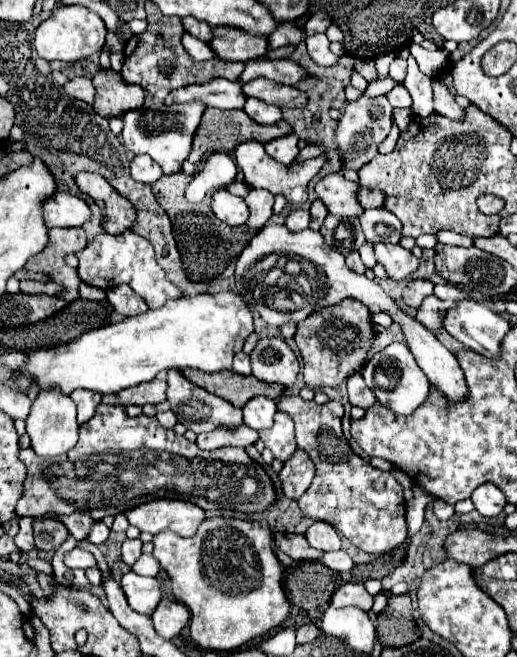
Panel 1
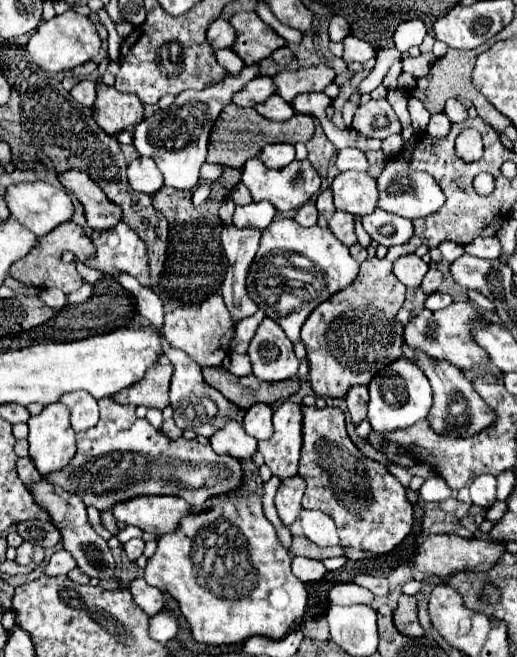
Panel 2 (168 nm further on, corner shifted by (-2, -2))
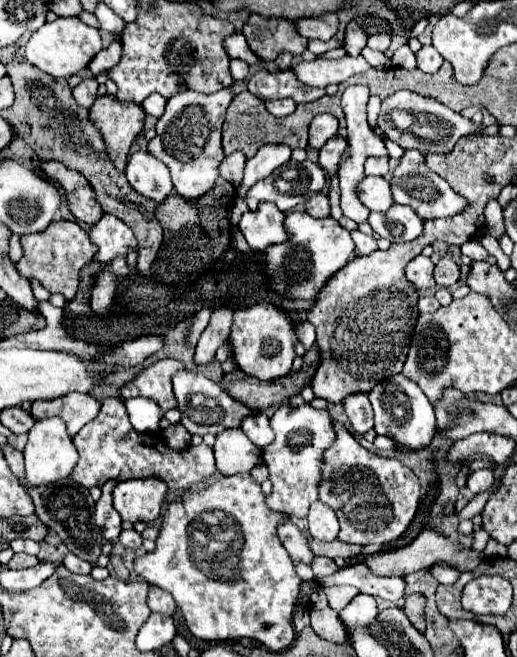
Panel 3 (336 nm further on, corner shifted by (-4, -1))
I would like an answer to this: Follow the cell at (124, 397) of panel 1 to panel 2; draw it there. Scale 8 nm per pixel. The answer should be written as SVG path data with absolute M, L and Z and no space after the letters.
M156 364L152 372L146 372L144 380L140 384L134 384L132 388L126 388L124 392L118 392L112 396L118 404L132 404L132 406L146 406L146 408L166 408L170 404L168 390L170 390L170 376L172 366L170 364Z

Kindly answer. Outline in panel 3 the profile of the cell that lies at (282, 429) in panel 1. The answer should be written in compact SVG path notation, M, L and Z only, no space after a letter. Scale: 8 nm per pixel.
M288 403L280 405L270 417L270 427L276 439L262 449L262 459L270 469L272 495L266 497L266 503L274 511L284 511L290 517L306 517L312 501L318 499L318 485L322 479L322 459L324 451L330 449L336 441L334 421L328 411L318 411L310 405L290 407Z

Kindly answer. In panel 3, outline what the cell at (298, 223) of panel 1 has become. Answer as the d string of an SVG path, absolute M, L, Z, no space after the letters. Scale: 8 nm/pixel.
M316 193L314 197L310 197L308 203L306 203L306 211L308 211L312 217L316 217L316 219L328 217L328 215L330 215L330 201L328 201L328 195Z

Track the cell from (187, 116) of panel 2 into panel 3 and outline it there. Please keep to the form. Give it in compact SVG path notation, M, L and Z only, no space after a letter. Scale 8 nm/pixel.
M222 89L212 95L184 91L168 99L166 111L156 123L158 135L148 143L148 151L170 169L174 189L186 201L198 201L206 195L220 175L218 165L226 157L222 151L222 123L230 101L230 89Z

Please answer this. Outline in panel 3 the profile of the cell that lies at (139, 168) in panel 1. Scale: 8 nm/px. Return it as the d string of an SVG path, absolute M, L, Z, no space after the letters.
M138 151L130 155L126 177L132 189L146 199L152 199L156 203L162 203L166 197L174 193L174 185L168 173L168 167L162 165L156 157L152 157L148 151Z

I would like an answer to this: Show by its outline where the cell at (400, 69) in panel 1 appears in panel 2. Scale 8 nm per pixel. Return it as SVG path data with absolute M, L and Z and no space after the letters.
M426 52L426 54L420 54L418 58L404 58L402 60L402 72L408 72L412 74L414 78L420 78L420 76L426 76L434 64L434 54L432 52Z

